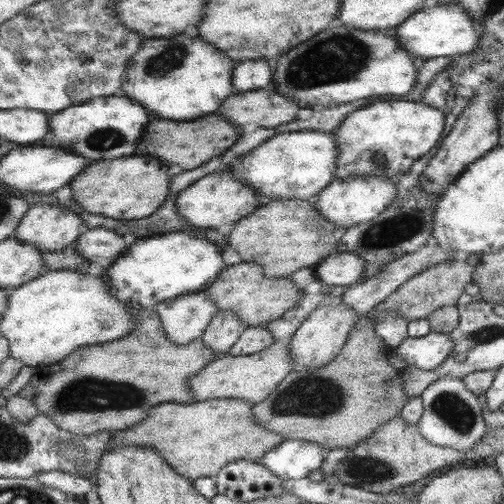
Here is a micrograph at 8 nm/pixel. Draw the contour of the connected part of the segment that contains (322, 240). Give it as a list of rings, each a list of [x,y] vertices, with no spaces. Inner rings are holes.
[[[313,199],[275,200],[259,206],[233,224],[226,244],[235,250],[241,261],[261,265],[267,278],[279,278],[291,275],[299,268],[315,266],[332,254],[337,244],[333,233],[338,231],[342,229],[327,222],[315,209]]]

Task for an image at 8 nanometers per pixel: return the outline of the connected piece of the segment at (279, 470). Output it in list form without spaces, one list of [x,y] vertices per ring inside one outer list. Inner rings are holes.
[[[285,439],[281,445],[263,454],[257,462],[280,479],[299,480],[321,466],[327,451],[319,444]]]

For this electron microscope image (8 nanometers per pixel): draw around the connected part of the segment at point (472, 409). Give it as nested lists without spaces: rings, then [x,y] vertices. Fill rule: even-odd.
[[[441,377],[429,384],[419,398],[422,403],[422,416],[416,424],[419,434],[426,442],[465,453],[472,450],[485,435],[486,425],[482,418],[478,396],[467,391],[461,379]]]

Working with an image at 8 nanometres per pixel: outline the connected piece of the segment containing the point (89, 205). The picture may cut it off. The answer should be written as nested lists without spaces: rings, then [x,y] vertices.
[[[131,155],[95,161],[79,176],[73,178],[73,201],[79,202],[93,214],[103,214],[115,220],[135,220],[153,214],[170,190],[168,164],[155,157]]]

